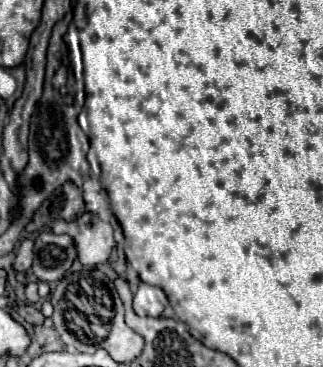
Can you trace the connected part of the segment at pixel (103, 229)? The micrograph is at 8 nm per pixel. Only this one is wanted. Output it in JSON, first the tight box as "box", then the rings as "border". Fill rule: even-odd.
{"box":[50,212,116,266],"border":[[[84,212],[72,222],[54,220],[50,228],[54,234],[70,234],[74,238],[78,248],[78,260],[82,262],[82,266],[96,266],[108,262],[108,256],[116,244],[112,234],[116,228],[115,221],[109,217],[107,222],[104,222],[90,212]]]}

